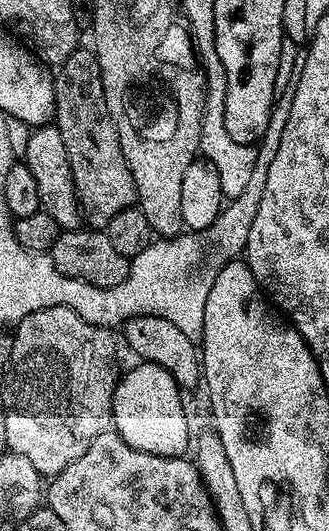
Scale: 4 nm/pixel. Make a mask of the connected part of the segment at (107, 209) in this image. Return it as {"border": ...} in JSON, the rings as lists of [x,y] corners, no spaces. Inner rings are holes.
{"border":[[[79,46],[57,69],[54,76],[54,118],[72,170],[78,203],[91,229],[107,227],[114,215],[135,207],[138,195],[132,174],[120,150],[116,122],[104,102],[104,82],[100,82],[100,62],[89,47]]]}

